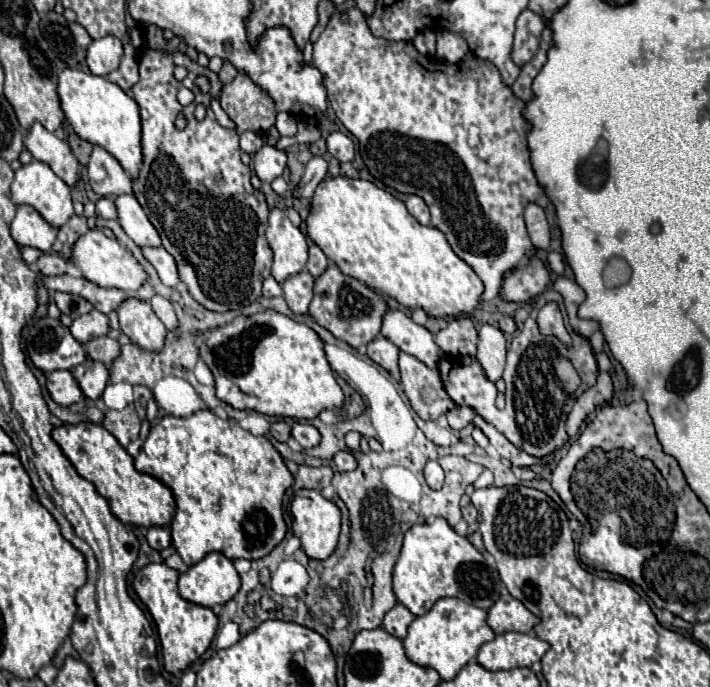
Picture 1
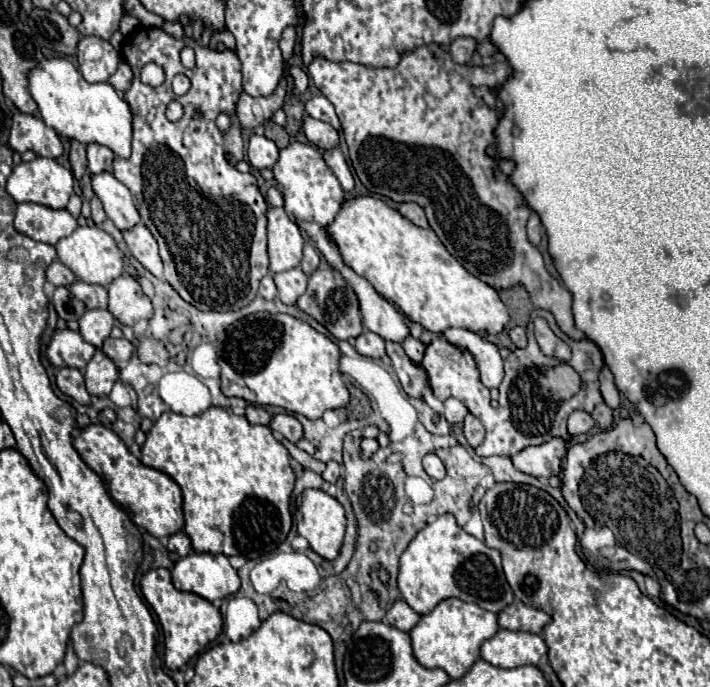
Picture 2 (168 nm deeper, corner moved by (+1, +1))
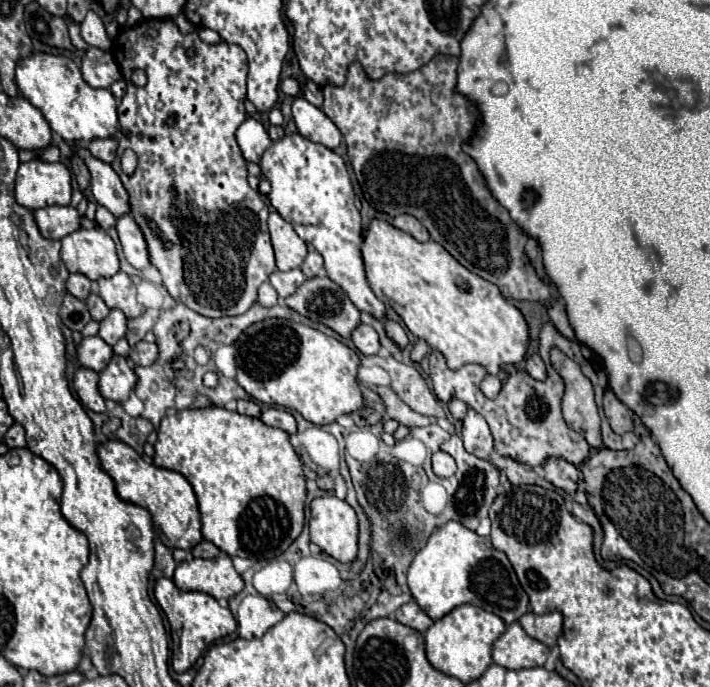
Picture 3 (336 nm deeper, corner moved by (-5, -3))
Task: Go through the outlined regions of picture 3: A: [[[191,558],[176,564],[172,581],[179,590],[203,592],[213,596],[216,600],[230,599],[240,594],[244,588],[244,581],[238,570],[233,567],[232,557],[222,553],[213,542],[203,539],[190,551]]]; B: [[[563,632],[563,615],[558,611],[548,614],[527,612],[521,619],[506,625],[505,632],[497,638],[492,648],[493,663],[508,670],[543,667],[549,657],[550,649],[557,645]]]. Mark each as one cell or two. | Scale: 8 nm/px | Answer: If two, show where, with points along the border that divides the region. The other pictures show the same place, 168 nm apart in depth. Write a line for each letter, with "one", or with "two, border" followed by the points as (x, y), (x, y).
A: two, border (222, 553), (210, 558), (191, 557)
B: two, border (518, 620), (518, 623), (528, 635), (538, 639), (550, 648)

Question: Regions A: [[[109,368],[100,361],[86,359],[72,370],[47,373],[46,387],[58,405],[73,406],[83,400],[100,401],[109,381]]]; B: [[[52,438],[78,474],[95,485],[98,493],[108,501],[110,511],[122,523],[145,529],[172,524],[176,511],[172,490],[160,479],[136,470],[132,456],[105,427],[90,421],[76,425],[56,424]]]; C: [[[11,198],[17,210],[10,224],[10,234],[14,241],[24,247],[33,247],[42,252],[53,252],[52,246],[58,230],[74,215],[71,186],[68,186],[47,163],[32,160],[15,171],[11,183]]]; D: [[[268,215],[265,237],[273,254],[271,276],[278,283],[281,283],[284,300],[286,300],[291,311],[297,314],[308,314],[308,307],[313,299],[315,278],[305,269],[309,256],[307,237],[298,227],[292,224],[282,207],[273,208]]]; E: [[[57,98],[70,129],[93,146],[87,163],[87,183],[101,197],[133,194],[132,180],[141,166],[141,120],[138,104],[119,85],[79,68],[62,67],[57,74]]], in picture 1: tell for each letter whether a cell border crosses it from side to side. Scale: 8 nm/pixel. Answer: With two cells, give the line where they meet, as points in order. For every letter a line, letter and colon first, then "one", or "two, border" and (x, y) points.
A: two, border (71, 370), (70, 372), (86, 399)
B: one
C: two, border (17, 206), (19, 204), (29, 204), (45, 220), (58, 228)
D: two, border (304, 267), (302, 270), (287, 276), (281, 284)
E: two, border (93, 146), (98, 144), (105, 148), (131, 177)

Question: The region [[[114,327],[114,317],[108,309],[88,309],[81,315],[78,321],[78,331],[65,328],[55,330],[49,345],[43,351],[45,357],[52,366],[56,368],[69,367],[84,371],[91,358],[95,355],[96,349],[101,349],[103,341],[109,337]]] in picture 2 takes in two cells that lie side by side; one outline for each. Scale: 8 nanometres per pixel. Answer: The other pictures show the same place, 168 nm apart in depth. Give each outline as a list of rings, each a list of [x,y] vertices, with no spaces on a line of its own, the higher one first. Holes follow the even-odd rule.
[[[88,309],[78,321],[78,331],[95,349],[101,349],[114,327],[114,317],[108,309]]]
[[[65,328],[55,330],[43,352],[52,366],[76,368],[83,372],[95,355],[96,349],[83,340],[79,331]]]

